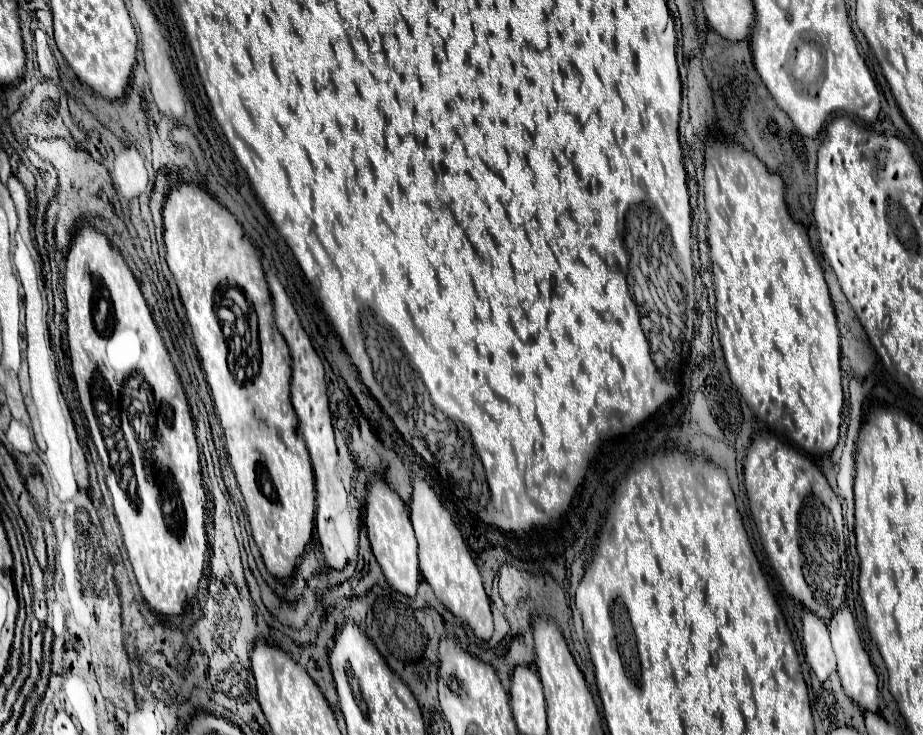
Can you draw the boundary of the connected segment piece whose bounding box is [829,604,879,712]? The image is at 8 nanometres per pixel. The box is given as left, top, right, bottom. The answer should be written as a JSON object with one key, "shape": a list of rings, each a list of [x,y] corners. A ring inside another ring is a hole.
{"shape":[[[843,604],[833,618],[829,620],[829,632],[831,632],[831,642],[833,642],[833,650],[837,656],[837,672],[841,678],[841,684],[845,688],[845,694],[863,710],[871,710],[877,712],[879,708],[879,690],[877,690],[877,674],[873,670],[871,658],[865,652],[863,644],[861,644],[861,636],[857,632],[857,624],[855,618],[851,614],[851,610],[847,608],[847,604]]]}

